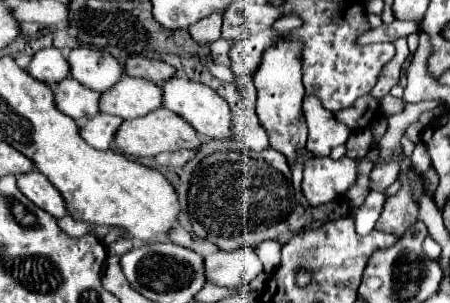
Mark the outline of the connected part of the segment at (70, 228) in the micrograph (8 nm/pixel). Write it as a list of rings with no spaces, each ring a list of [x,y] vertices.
[[[64,216],[58,220],[58,226],[68,234],[68,236],[84,236],[94,230],[92,224],[88,222],[76,222],[72,216]]]

